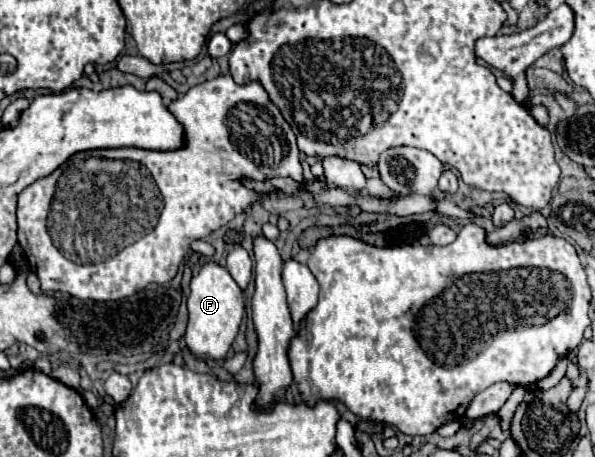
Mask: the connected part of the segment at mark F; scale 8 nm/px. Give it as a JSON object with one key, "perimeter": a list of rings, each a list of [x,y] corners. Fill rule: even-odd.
{"perimeter":[[[207,263],[199,275],[191,279],[191,293],[187,301],[189,309],[189,325],[185,333],[185,343],[189,353],[195,359],[213,359],[213,361],[223,361],[239,333],[239,325],[243,321],[245,313],[244,292],[239,289],[239,285],[233,281],[227,269]]]}

